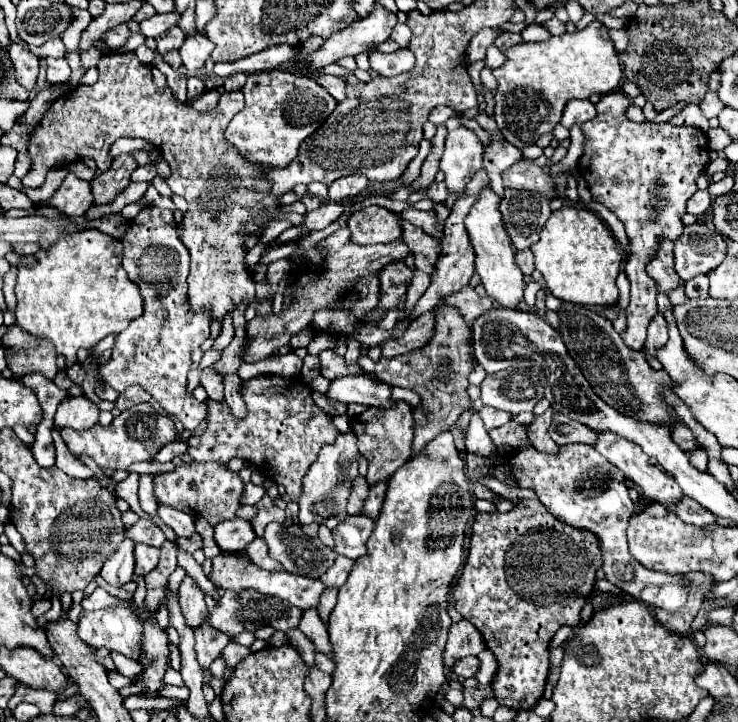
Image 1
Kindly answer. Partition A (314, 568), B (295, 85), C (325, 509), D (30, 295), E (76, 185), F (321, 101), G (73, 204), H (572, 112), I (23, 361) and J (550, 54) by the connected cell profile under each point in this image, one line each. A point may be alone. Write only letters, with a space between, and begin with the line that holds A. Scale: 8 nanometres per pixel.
A
B F
C
D
E G
H
I
J

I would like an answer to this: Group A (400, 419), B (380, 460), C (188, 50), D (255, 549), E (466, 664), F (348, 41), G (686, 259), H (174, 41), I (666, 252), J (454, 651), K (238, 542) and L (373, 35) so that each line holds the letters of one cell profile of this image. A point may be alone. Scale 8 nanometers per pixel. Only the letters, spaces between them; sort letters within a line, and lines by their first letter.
A B
C
D
E
F L
G
H
I
J
K

